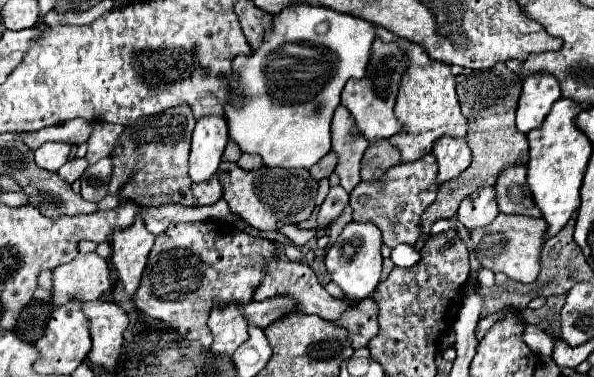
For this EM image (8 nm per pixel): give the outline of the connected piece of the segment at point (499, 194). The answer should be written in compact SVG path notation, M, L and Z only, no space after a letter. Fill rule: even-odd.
M522 164L506 166L506 170L502 170L494 186L498 208L504 214L524 214L524 216L540 218L540 210L534 206L528 186L524 196L524 184L526 184L526 168ZM524 198L526 198L526 206L522 204Z

